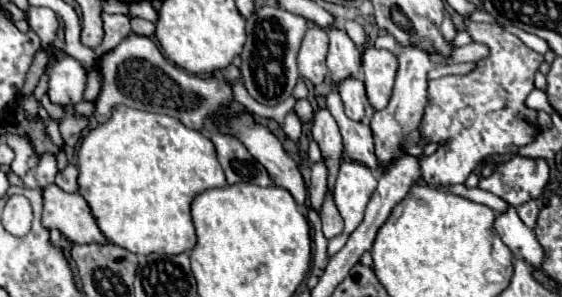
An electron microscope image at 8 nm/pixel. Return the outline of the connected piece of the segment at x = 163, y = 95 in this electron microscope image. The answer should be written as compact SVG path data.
M129 34L115 50L107 52L101 58L101 72L103 90L95 102L97 122L107 122L111 118L111 108L117 104L125 104L137 110L173 116L181 120L187 128L201 130L205 116L211 118L213 114L223 112L231 102L231 88L221 76L201 78L189 74L173 62L167 62L155 42L147 36Z

